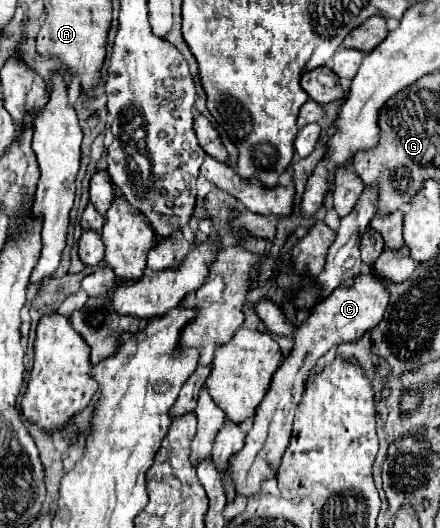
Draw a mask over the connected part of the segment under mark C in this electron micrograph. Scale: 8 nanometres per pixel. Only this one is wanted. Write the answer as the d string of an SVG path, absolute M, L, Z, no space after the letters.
M359 274L349 288L335 288L335 292L317 304L317 308L311 310L311 316L297 328L297 338L293 338L295 346L289 352L289 356L283 360L279 370L273 374L271 386L263 398L263 402L257 408L257 414L253 418L253 426L245 438L245 446L233 460L229 460L229 474L235 484L235 496L253 496L259 492L261 482L269 476L273 476L281 464L281 456L289 444L289 432L293 424L295 410L299 406L299 400L305 390L305 382L309 376L309 370L317 364L317 360L329 352L329 348L341 344L341 342L355 342L359 340L365 330L371 330L377 326L383 318L383 312L389 304L389 294L385 292L385 284L381 278L373 274Z

